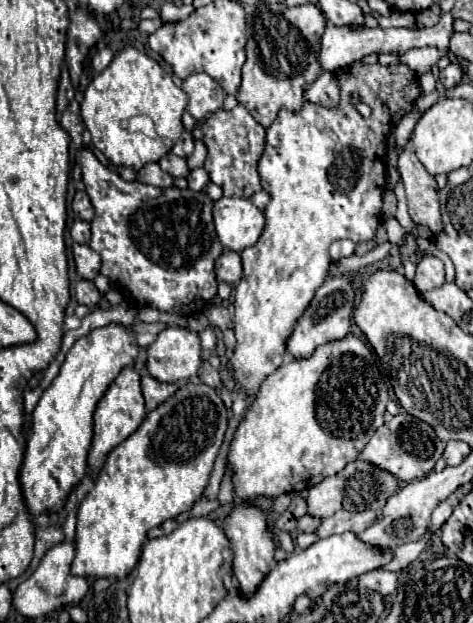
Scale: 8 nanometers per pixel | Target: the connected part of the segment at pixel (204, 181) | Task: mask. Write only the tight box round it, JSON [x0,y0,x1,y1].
[188,167,210,191]

